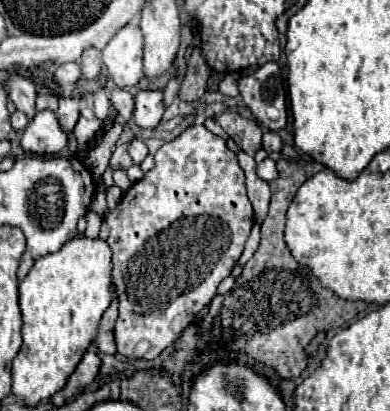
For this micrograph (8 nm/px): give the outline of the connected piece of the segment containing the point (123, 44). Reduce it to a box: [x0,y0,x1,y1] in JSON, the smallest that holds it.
[102,23,144,87]

